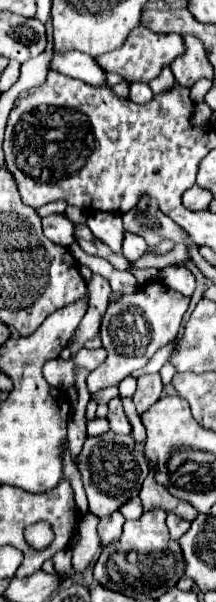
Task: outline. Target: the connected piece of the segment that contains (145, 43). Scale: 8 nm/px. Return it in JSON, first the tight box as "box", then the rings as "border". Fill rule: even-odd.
{"box":[96,26,184,82],"border":[[[138,26],[130,32],[130,36],[122,44],[122,48],[98,56],[96,62],[98,62],[98,66],[106,68],[106,72],[116,72],[122,78],[126,78],[128,82],[150,82],[152,78],[156,78],[160,74],[160,70],[164,66],[170,66],[172,60],[176,56],[180,56],[182,52],[184,52],[184,44],[178,34],[156,34],[144,26]]]}

